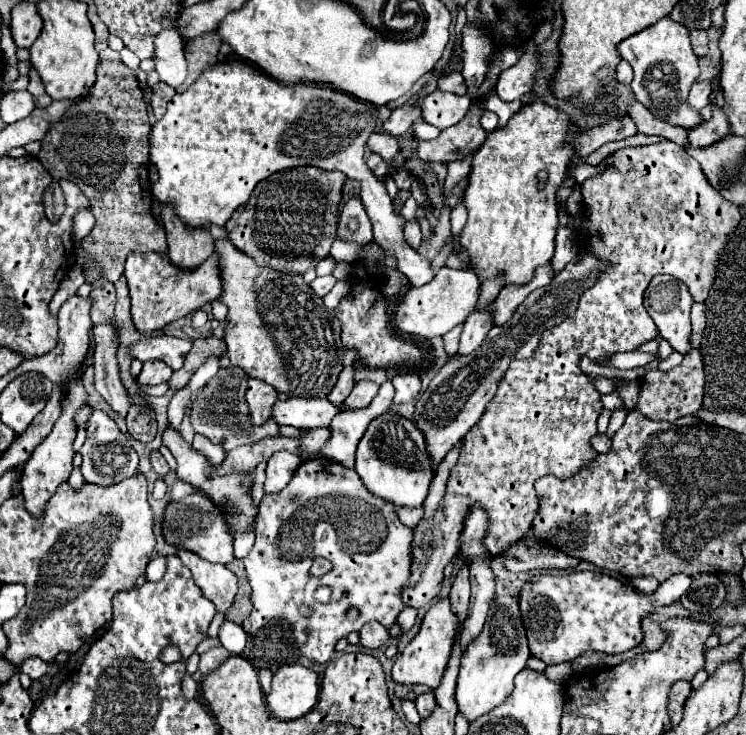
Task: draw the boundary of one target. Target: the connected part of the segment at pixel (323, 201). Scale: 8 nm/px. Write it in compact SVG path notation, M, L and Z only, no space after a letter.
M292 167L270 175L268 179L260 181L248 203L238 207L226 223L228 239L234 243L236 249L250 255L258 265L280 269L282 273L306 273L314 269L320 259L330 253L330 245L336 239L336 223L338 223L338 205L342 201L342 189L348 177L336 171L324 171L318 167Z

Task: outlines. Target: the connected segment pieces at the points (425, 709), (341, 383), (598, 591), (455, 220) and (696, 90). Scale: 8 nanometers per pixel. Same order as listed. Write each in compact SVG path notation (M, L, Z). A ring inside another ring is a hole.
M428 691L428 693L422 693L422 695L418 695L416 697L416 709L418 709L418 713L420 713L420 717L424 719L424 717L428 717L430 713L432 713L432 709L434 709L434 693L432 691Z
M344 367L342 373L340 373L340 377L338 377L338 383L336 383L334 389L330 391L328 399L332 399L332 401L336 401L338 405L342 405L344 399L350 395L352 387L354 387L354 379L352 379L352 377L354 377L354 367Z
M576 571L566 575L536 575L520 591L518 603L528 633L530 653L546 665L574 661L584 651L622 653L642 641L640 619L652 609L670 605L690 587L690 577L666 579L656 593L638 593L606 571Z
M460 203L452 209L452 233L460 235L466 225L466 207Z
M700 81L700 83L694 83L692 89L690 89L690 97L688 97L688 105L696 111L702 111L710 101L710 85L712 81Z

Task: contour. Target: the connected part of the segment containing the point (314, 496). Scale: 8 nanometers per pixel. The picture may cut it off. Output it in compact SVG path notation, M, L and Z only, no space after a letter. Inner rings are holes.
M314 457L296 469L294 477L282 491L262 497L256 515L256 543L252 553L244 559L244 567L252 587L250 601L254 605L252 613L242 623L244 631L254 635L262 627L278 619L286 619L296 651L314 663L328 663L332 661L336 643L342 637L352 631L360 631L370 621L392 627L400 611L406 607L402 601L402 591L408 585L412 567L412 529L400 523L392 503L368 493L354 469L346 469L344 465L326 457ZM316 557L326 557L332 563L332 569L322 577L308 577ZM318 585L332 587L330 603L322 605L314 601L314 591ZM302 605L310 607L308 617L300 613ZM348 605L360 609L360 617L354 623L348 623L346 619Z

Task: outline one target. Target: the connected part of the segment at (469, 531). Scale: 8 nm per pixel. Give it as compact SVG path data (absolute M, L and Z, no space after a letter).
M474 503L470 509L468 509L468 515L464 519L464 529L460 533L460 553L468 559L470 563L470 583L472 583L472 597L470 597L470 609L468 609L468 617L464 621L464 627L460 631L460 649L462 649L462 655L466 653L468 645L478 637L478 633L482 631L484 623L486 623L486 617L488 617L488 611L492 607L492 601L494 601L494 593L496 593L496 577L490 569L490 561L492 561L492 555L488 553L488 549L484 547L484 539L488 535L488 513L486 509L480 505L480 503Z

